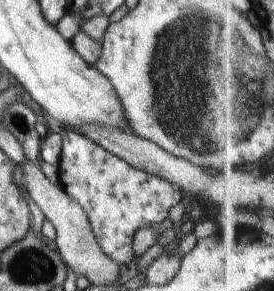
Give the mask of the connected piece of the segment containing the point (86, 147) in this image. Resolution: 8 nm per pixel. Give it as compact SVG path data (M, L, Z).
M66 128L60 136L59 185L86 212L102 252L118 265L130 264L137 258L133 252L136 232L169 219L170 210L185 200L184 192L168 180L134 168L77 130Z

